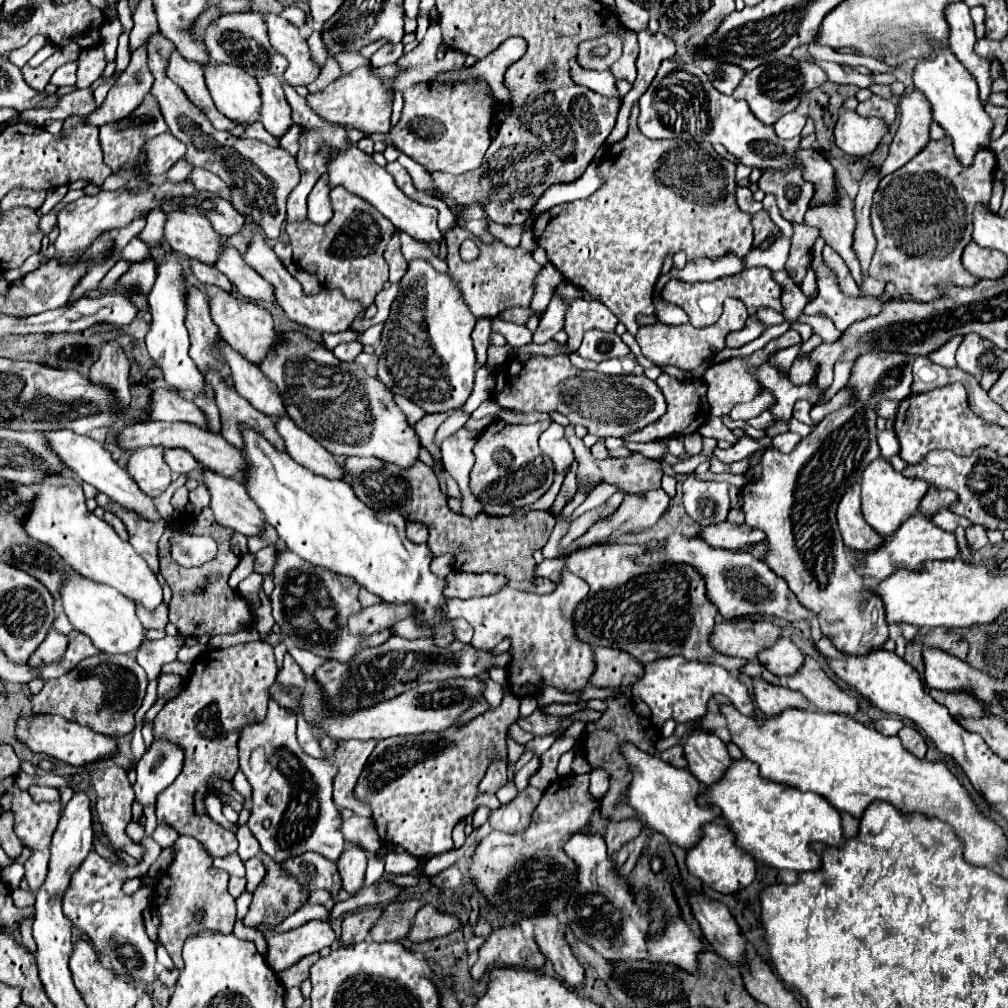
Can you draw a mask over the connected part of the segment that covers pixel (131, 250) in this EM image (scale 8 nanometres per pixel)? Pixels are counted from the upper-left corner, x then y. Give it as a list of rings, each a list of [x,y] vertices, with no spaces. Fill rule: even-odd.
[[[132,238],[128,242],[128,246],[122,250],[122,258],[128,258],[132,262],[140,262],[140,260],[148,258],[150,254],[152,254],[152,250],[144,242],[140,242],[138,238]]]

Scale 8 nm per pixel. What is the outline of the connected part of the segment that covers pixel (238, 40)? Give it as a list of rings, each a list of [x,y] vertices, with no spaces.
[[[250,10],[250,12],[224,14],[222,18],[218,18],[216,22],[212,22],[208,26],[202,40],[214,62],[240,66],[252,76],[272,74],[276,78],[282,78],[284,70],[288,68],[288,64],[284,62],[284,56],[276,54],[276,50],[272,50],[272,44],[268,40],[268,28],[264,26],[264,14],[260,14],[260,12]]]

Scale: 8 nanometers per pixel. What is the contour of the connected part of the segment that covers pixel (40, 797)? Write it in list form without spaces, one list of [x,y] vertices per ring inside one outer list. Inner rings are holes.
[[[32,784],[28,788],[28,792],[36,802],[52,802],[52,800],[60,798],[60,792],[56,788],[46,788],[46,786],[38,786],[38,784]]]

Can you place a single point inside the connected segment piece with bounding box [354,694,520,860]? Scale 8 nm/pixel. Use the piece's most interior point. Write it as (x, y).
(419, 787)

